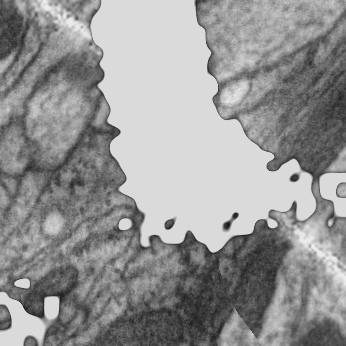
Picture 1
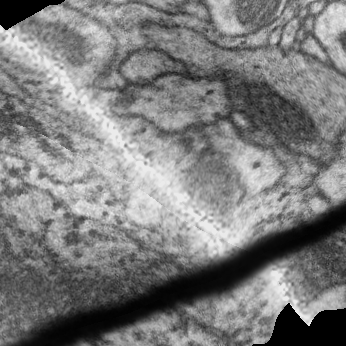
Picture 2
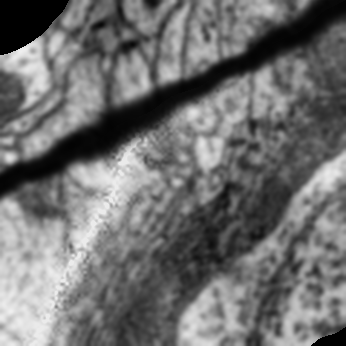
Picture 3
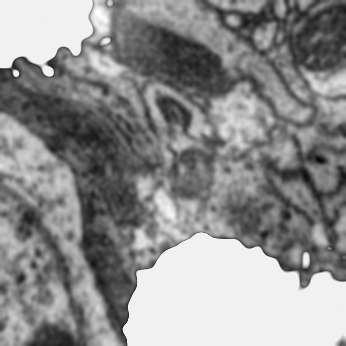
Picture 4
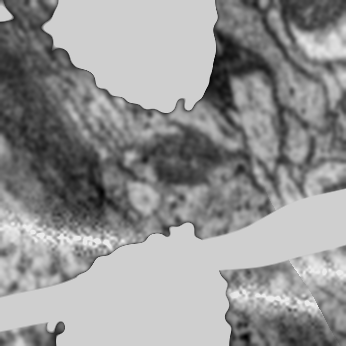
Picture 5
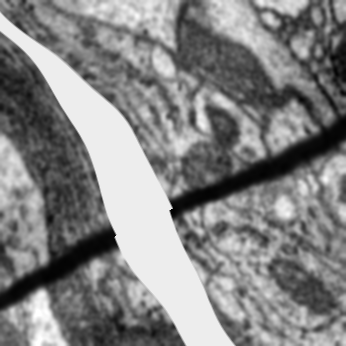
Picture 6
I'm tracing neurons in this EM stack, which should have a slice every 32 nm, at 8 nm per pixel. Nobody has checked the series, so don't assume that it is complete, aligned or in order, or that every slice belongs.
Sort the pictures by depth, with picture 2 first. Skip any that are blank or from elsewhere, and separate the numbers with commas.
2, 5, 3, 1, 6, 4

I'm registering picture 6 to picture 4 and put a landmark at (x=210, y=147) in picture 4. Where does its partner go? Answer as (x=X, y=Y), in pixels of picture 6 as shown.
(x=223, y=146)

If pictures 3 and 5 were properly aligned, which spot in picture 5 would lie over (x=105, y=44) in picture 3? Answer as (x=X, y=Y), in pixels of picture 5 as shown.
(x=320, y=134)

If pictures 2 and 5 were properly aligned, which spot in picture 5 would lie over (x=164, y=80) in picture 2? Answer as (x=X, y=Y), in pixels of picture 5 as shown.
(x=284, y=134)

